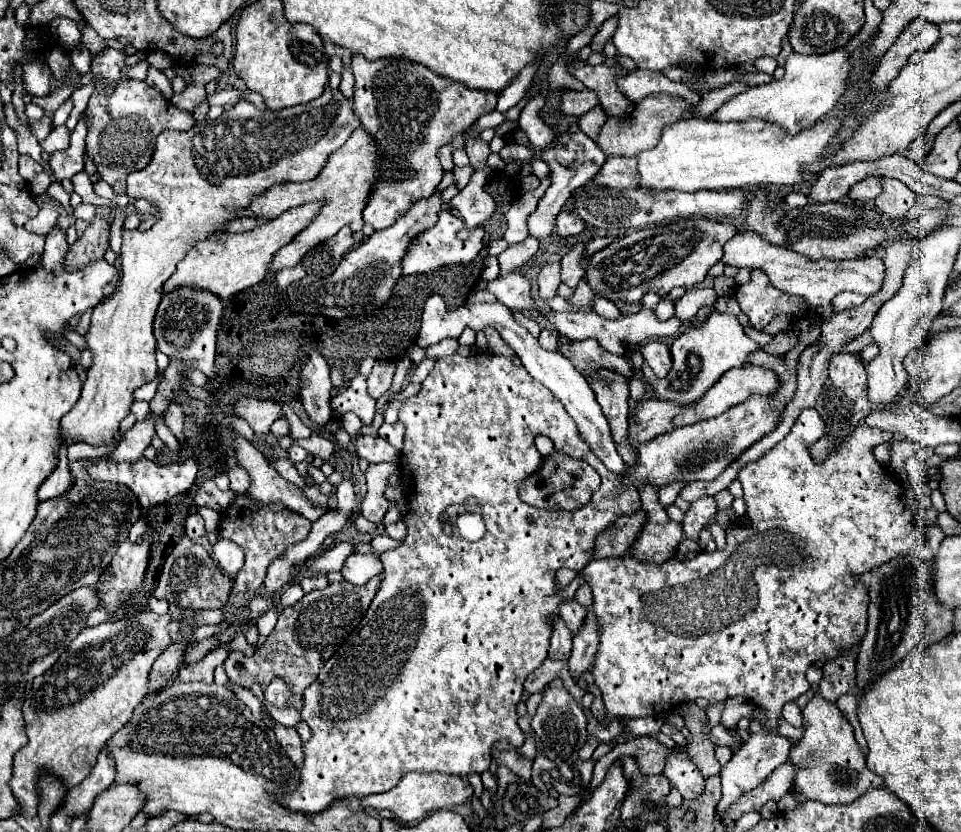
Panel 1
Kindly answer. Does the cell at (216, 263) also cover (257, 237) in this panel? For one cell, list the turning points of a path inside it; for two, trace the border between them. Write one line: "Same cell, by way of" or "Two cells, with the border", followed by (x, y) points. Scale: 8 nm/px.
Same cell, by way of (232, 245)

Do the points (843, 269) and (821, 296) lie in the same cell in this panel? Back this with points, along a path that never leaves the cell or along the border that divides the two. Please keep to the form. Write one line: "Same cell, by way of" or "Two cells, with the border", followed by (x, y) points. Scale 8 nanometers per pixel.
Same cell, by way of (832, 280)

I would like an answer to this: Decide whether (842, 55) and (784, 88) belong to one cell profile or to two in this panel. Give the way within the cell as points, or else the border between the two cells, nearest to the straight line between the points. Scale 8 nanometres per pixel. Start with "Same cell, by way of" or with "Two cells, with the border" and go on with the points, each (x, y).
Same cell, by way of (815, 80)

